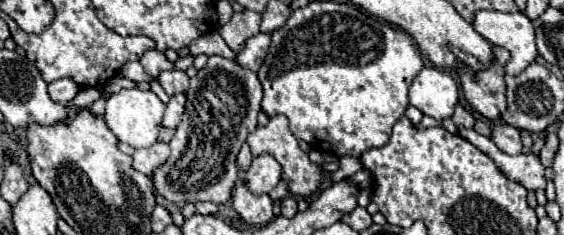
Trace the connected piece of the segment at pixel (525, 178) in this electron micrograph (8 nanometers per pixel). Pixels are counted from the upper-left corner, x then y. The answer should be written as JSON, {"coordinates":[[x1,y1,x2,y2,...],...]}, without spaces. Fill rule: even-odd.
{"coordinates":[[459,128,459,136,467,138,473,146,477,146,481,152,485,152,489,158,495,160,495,164,507,174,511,180,523,184,527,190,539,190,545,188,545,166,535,154,517,154,509,156,501,152,495,142,483,134,477,134,473,128]]}

